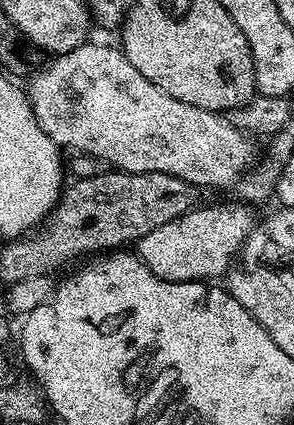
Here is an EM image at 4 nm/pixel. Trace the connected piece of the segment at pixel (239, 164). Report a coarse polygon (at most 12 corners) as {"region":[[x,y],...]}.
{"region":[[87,41],[25,93],[59,148],[231,186],[251,136]]}

